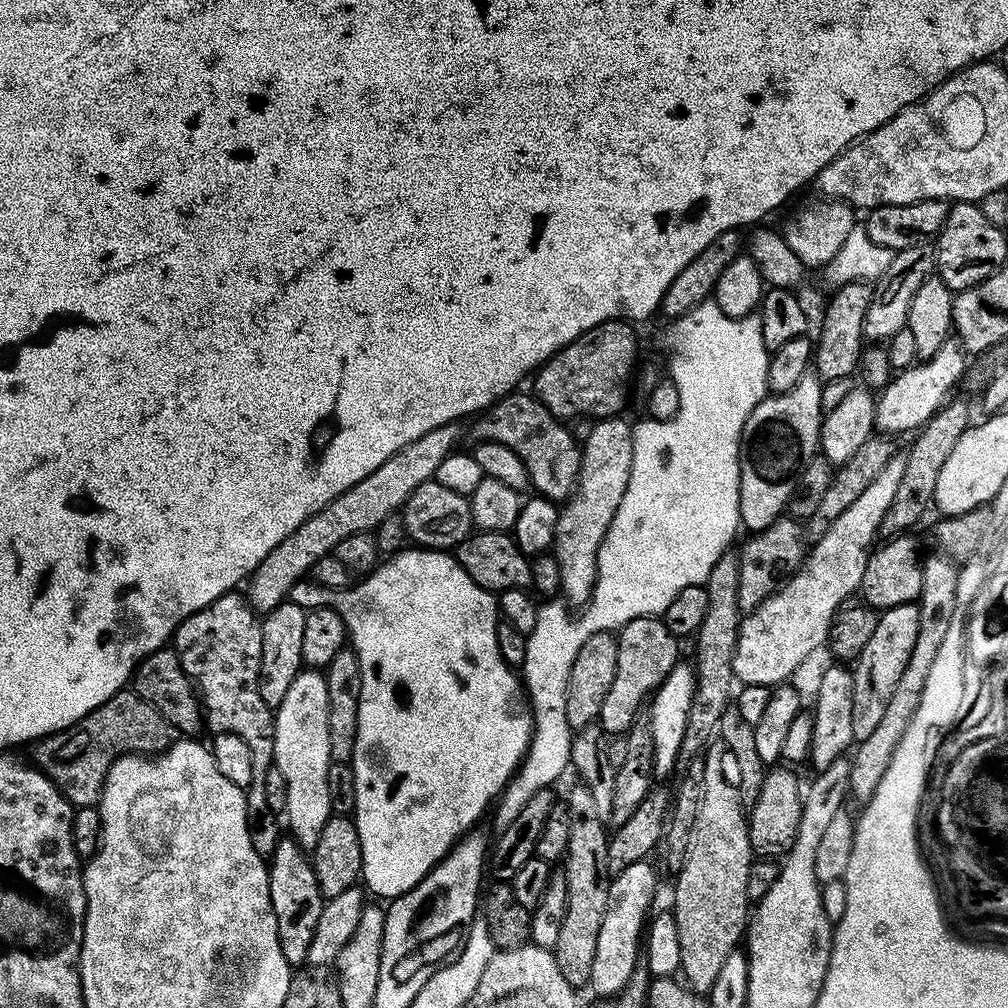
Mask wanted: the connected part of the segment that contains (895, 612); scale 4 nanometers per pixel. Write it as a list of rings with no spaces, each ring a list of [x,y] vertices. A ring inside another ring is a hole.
[[[903,603],[896,604],[893,608],[883,609],[879,613],[878,623],[876,625],[876,629],[874,630],[874,634],[870,634],[870,642],[866,642],[866,646],[862,650],[862,654],[858,659],[854,661],[854,667],[851,669],[852,673],[852,701],[854,704],[885,704],[890,701],[890,696],[886,696],[886,694],[882,694],[880,690],[894,690],[894,682],[898,682],[900,678],[902,678],[902,672],[906,670],[907,663],[910,662],[911,651],[914,650],[915,639],[918,636],[918,626],[919,626],[919,610],[915,603]]]

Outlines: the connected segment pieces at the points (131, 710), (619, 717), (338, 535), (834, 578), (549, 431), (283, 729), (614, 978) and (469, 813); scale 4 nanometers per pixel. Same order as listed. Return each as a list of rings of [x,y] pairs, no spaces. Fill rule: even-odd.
[[[134,690],[115,692],[102,706],[98,706],[89,716],[83,716],[70,730],[54,732],[39,741],[40,761],[38,767],[45,776],[55,782],[56,789],[64,793],[66,799],[77,809],[99,805],[104,780],[113,762],[125,754],[160,754],[171,747],[174,741],[174,729],[166,718],[143,700]]]
[[[654,616],[634,618],[619,629],[616,636],[618,670],[614,670],[614,683],[610,685],[606,698],[602,698],[598,717],[598,724],[609,737],[619,737],[637,723],[640,707],[645,707],[646,701],[681,659],[676,644],[679,644],[678,638],[670,632],[665,621]]]
[[[459,423],[443,424],[430,434],[422,434],[412,444],[407,444],[402,450],[398,450],[389,460],[382,462],[378,470],[371,472],[362,482],[350,486],[334,502],[330,502],[318,514],[314,514],[298,530],[294,530],[274,550],[264,553],[264,560],[256,567],[256,571],[250,577],[246,599],[257,613],[267,614],[278,605],[289,599],[288,591],[299,582],[303,576],[307,577],[322,557],[335,553],[338,542],[342,538],[350,538],[350,534],[359,532],[372,532],[376,530],[383,520],[388,520],[392,515],[399,513],[404,503],[414,494],[422,482],[433,479],[442,466],[442,458],[446,458],[457,447],[460,440]]]
[[[903,455],[890,458],[870,486],[836,518],[824,538],[815,542],[799,571],[741,619],[733,654],[733,674],[741,685],[785,683],[788,675],[827,641],[833,614],[862,585],[872,542],[906,468]]]
[[[519,392],[502,397],[491,408],[487,409],[483,414],[477,415],[471,421],[471,423],[473,422],[473,441],[500,443],[502,446],[512,448],[518,458],[525,464],[531,487],[533,489],[536,487],[537,490],[535,491],[541,497],[547,497],[553,502],[564,502],[572,495],[580,476],[581,445],[564,429],[567,427],[557,420],[554,414],[550,414],[550,410],[546,410],[546,406],[542,406],[542,402],[536,399],[535,395],[528,393],[527,396],[526,393]]]
[[[301,670],[290,682],[286,698],[282,698],[279,708],[275,709],[276,729],[274,730],[274,768],[284,775],[284,808],[288,811],[286,824],[292,827],[291,835],[305,850],[316,847],[322,834],[322,826],[333,816],[330,788],[327,786],[328,769],[333,763],[330,754],[330,730],[328,729],[328,681],[319,671]]]
[[[649,861],[635,863],[617,873],[610,881],[607,890],[606,908],[601,916],[600,930],[595,948],[594,964],[592,964],[589,989],[593,989],[600,998],[614,997],[629,983],[629,978],[637,964],[641,953],[641,942],[648,920],[652,902],[652,868]]]
[[[408,546],[405,552],[400,552],[387,560],[388,557],[367,573],[361,579],[364,580],[361,584],[353,583],[347,590],[341,591],[338,609],[347,628],[351,651],[355,652],[360,663],[358,730],[350,765],[356,791],[354,819],[362,850],[362,880],[371,895],[373,892],[376,896],[395,898],[418,886],[418,882],[426,878],[428,871],[456,847],[460,837],[467,836],[477,827],[476,823],[483,818],[484,811],[488,808],[488,812],[493,807],[494,801],[516,776],[521,761],[528,752],[528,745],[532,740],[533,721],[525,689],[518,686],[517,673],[504,661],[498,650],[497,597],[489,589],[478,586],[455,555],[447,551]]]

